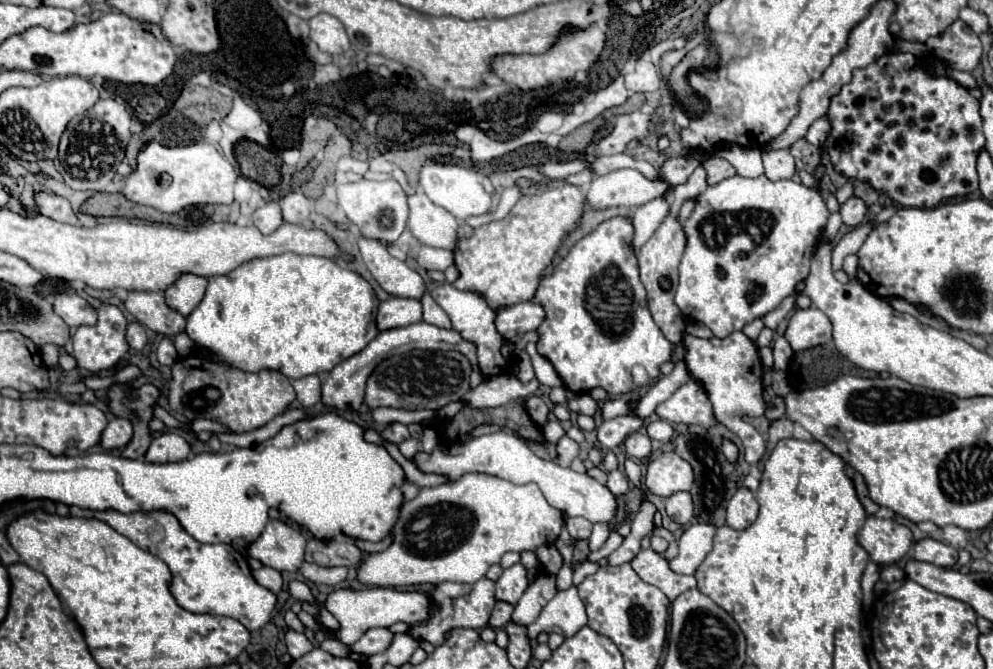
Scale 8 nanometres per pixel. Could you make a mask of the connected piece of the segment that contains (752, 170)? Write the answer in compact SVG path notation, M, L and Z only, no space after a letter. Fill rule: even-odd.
M724 145L722 149L716 149L716 155L730 161L742 177L760 177L764 173L760 149L740 147L740 145Z

